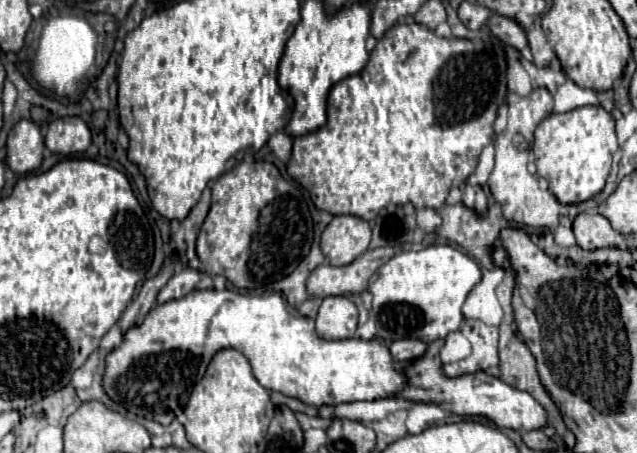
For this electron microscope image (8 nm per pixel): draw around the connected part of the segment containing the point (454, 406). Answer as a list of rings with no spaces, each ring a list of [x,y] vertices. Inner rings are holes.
[[[443,340],[431,342],[423,358],[403,366],[409,376],[409,382],[405,390],[399,394],[399,398],[407,398],[411,402],[435,402],[445,410],[461,416],[485,416],[493,420],[499,428],[511,428],[521,434],[531,430],[541,430],[549,424],[545,408],[529,392],[517,390],[505,384],[501,378],[495,378],[487,372],[467,374],[461,378],[445,378],[441,372],[441,360],[439,360],[441,346],[443,346]]]

